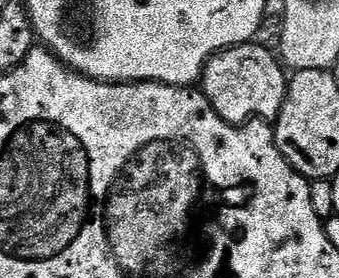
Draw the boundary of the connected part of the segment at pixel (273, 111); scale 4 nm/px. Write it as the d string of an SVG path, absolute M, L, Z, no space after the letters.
M256 41L245 42L241 46L228 46L226 50L214 54L205 63L199 83L215 112L219 112L223 120L235 127L254 120L276 119L285 103L286 85L286 71L274 51L271 52Z

